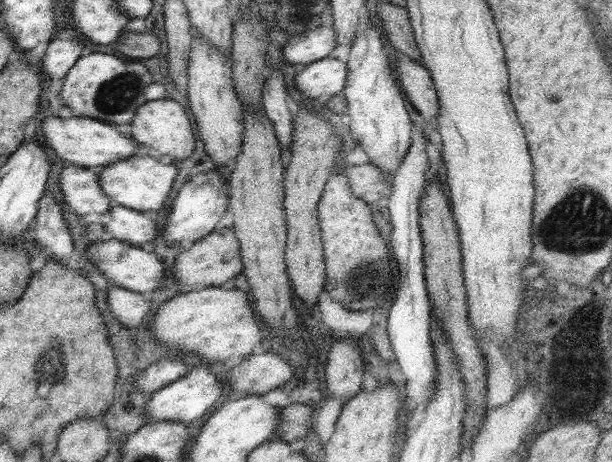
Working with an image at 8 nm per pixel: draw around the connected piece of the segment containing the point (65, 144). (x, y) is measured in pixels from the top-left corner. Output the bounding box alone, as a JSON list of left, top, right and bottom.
[38,117,136,168]

